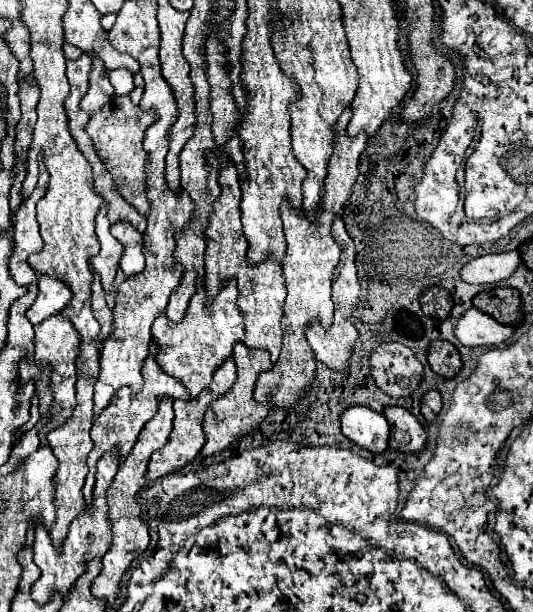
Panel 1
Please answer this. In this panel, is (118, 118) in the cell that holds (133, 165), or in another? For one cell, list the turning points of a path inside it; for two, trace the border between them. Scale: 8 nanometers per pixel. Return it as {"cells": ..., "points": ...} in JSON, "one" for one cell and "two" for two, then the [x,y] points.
{"cells":"one","points":[[117,142]]}

